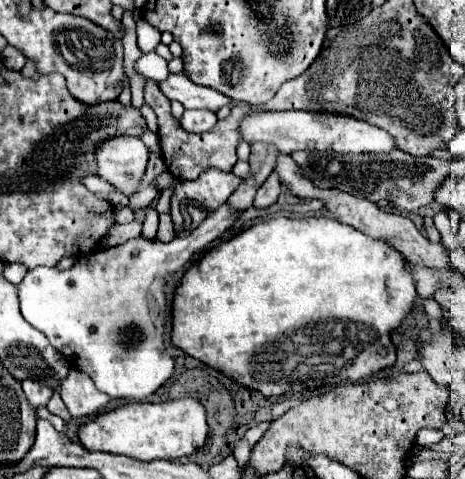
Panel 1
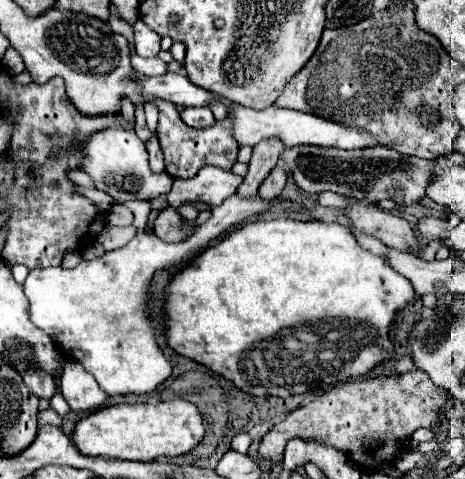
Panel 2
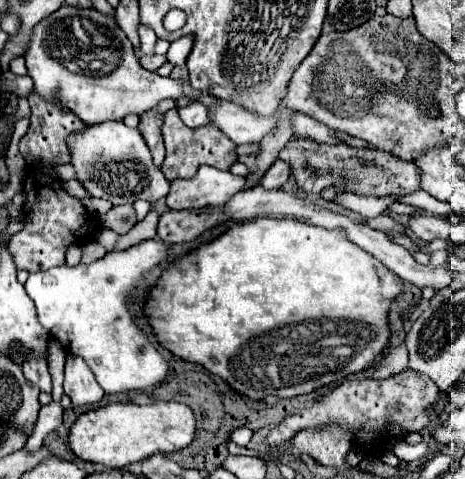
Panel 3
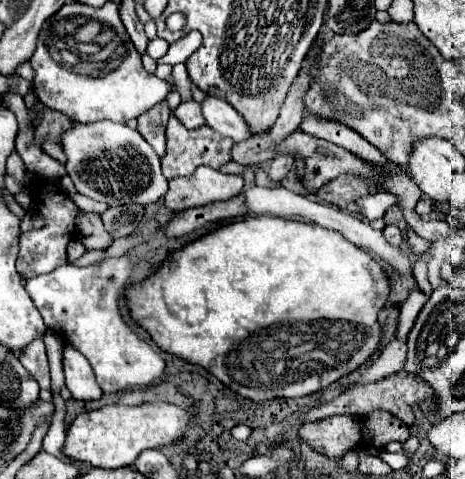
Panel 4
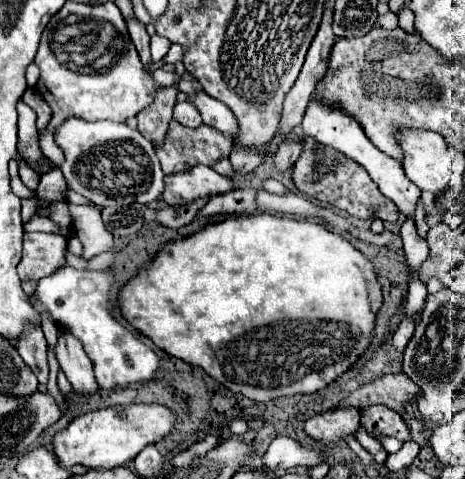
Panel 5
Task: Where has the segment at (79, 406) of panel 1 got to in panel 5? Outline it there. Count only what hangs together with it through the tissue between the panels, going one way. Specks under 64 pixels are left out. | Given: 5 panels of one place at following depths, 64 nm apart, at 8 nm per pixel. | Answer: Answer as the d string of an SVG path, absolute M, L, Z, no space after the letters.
M58 326L56 358L76 392L94 394L98 390L98 384L94 380L92 362L88 354L84 352L82 342L76 336L72 336L72 332L68 332L64 326Z

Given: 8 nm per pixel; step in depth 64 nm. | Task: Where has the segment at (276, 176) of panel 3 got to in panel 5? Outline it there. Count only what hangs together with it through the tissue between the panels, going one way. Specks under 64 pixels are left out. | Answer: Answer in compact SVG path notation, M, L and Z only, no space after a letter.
M286 138L286 140L280 144L278 152L276 152L276 168L278 168L280 172L292 168L294 162L298 160L300 152L302 152L302 142L296 140L296 138Z

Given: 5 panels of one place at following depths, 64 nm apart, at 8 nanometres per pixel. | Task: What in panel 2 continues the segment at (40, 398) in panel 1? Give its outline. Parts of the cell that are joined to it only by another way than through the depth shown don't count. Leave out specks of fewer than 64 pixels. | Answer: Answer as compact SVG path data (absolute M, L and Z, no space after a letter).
M26 370L24 382L38 398L52 398L54 396L54 388L56 388L54 378L44 370Z

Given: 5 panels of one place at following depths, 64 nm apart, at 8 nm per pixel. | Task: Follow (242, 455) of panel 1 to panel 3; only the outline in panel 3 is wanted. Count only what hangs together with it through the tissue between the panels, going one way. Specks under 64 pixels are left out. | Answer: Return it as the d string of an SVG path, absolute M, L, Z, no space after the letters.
M240 426L240 428L236 428L236 430L232 432L232 440L234 440L238 446L246 446L246 444L250 442L250 438L252 438L252 430L246 428L246 426Z

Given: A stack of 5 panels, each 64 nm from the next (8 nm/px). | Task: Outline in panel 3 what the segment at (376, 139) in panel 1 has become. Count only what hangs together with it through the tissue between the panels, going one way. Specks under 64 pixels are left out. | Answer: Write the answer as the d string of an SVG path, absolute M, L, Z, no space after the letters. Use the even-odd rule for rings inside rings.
M218 100L214 106L208 106L208 118L210 124L222 130L234 144L256 144L276 126L280 112L262 118L232 102ZM294 114L294 138L296 136L304 136L304 138L312 138L312 140L316 140L316 142L332 142L332 144L338 144L340 140L336 140L334 136L332 136L332 130L328 128L328 126L324 126L324 124L320 124L318 120L314 122L314 120L310 120L308 116L304 116L304 114Z

